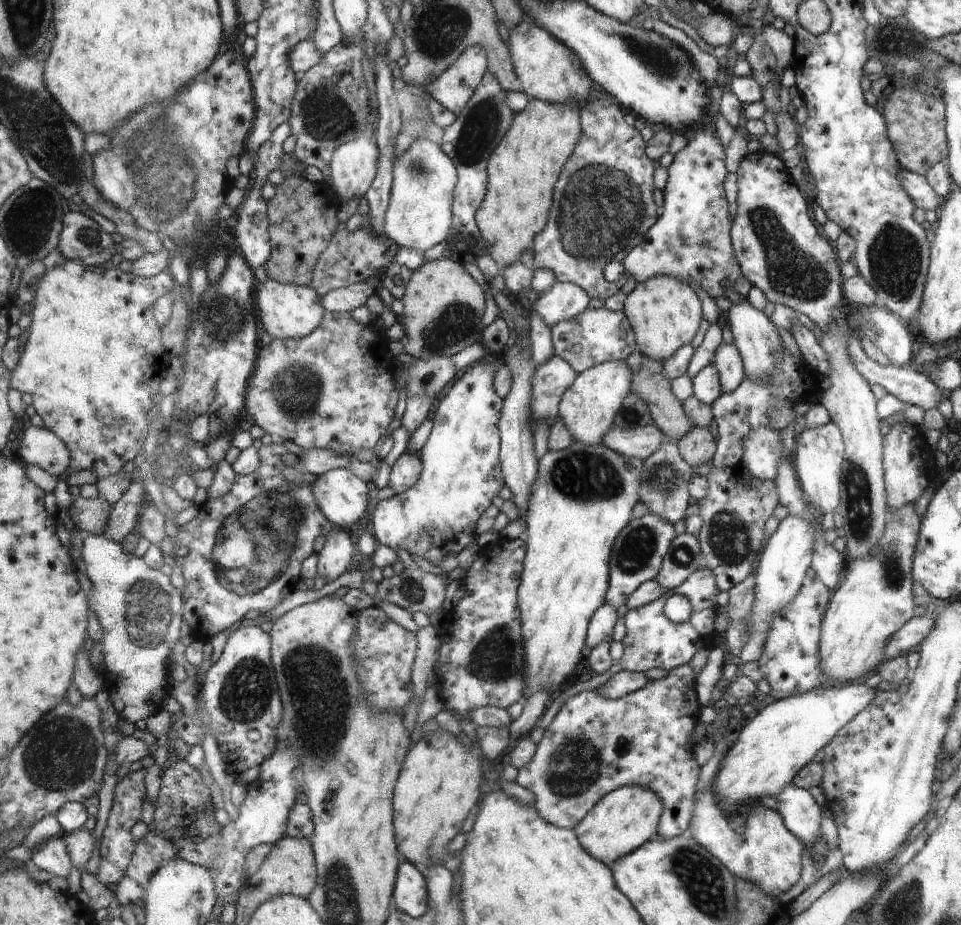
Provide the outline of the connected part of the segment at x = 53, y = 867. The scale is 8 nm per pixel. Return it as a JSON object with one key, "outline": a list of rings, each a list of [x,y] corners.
{"outline":[[[53,836],[39,844],[34,851],[32,865],[56,876],[67,877],[72,869],[73,861],[69,854],[67,842],[61,836]]]}

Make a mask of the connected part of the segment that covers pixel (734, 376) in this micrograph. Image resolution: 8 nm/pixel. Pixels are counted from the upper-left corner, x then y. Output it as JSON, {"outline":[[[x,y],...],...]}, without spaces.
{"outline":[[[722,342],[715,351],[714,357],[712,364],[719,370],[723,393],[733,392],[747,377],[743,358],[734,344],[726,344],[725,342]]]}

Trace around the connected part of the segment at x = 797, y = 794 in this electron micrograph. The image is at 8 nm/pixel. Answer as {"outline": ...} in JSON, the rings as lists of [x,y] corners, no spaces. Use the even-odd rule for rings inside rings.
{"outline":[[[793,783],[776,796],[780,815],[788,831],[798,835],[809,848],[823,835],[820,829],[821,808],[815,802],[808,789],[802,789]]]}

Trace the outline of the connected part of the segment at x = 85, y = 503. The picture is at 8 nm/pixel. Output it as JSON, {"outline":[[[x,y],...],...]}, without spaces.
{"outline":[[[75,494],[74,499],[71,516],[75,520],[76,528],[85,534],[106,535],[114,506],[101,497],[86,499]]]}

